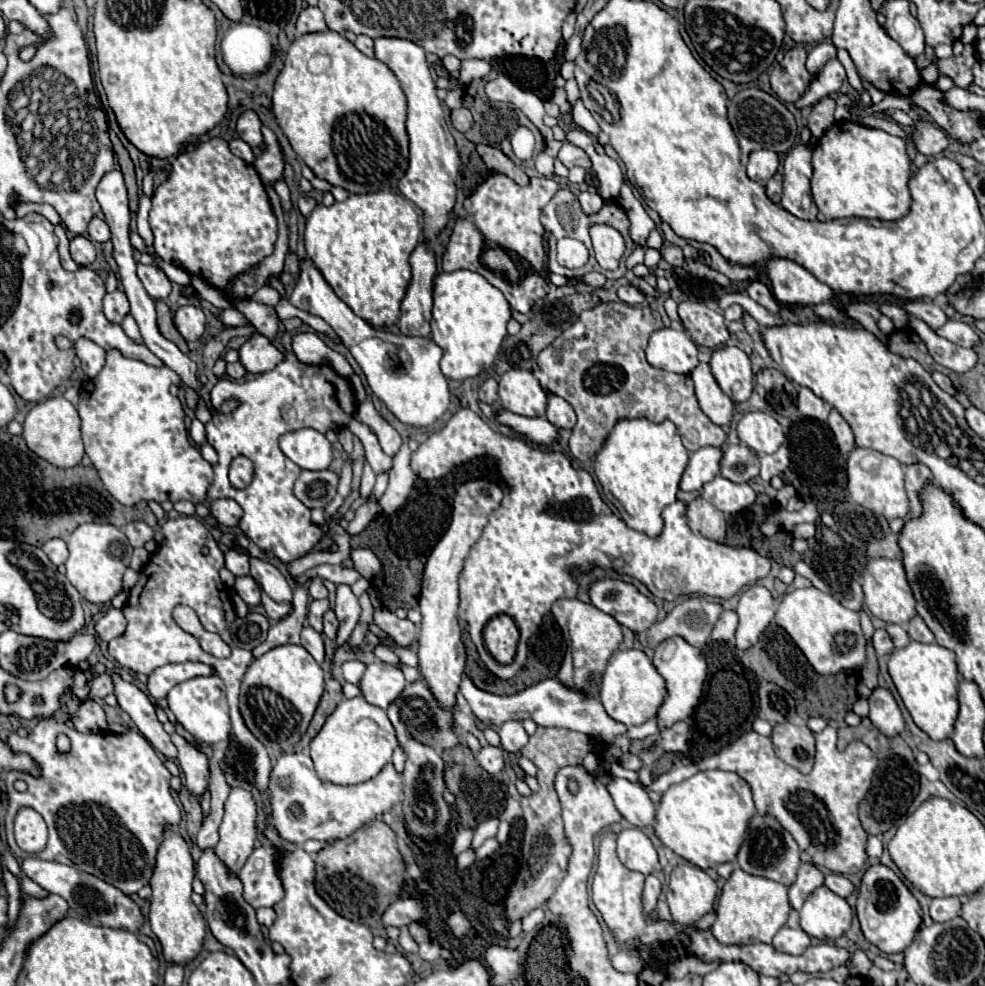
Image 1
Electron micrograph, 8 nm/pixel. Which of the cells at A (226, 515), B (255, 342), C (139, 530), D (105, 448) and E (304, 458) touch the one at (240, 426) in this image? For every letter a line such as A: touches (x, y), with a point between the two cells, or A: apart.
A: touches (235, 501)
B: touches (272, 369)
C: apart
D: touches (210, 483)
E: touches (291, 432)

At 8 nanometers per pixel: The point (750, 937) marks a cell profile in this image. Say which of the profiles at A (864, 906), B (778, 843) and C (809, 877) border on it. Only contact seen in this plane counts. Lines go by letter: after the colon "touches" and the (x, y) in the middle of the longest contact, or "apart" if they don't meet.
A: apart
B: touches (761, 876)
C: touches (788, 899)

